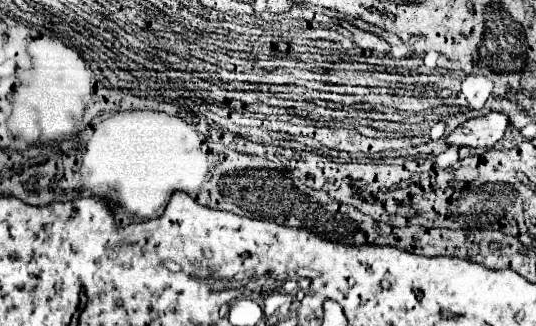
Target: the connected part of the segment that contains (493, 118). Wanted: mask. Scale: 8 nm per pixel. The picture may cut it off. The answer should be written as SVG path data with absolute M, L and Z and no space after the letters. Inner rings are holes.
M491 111L485 117L477 117L477 119L469 119L469 121L461 123L455 131L451 131L445 137L445 141L447 141L447 145L455 145L455 147L489 149L503 137L507 125L509 125L507 115Z

